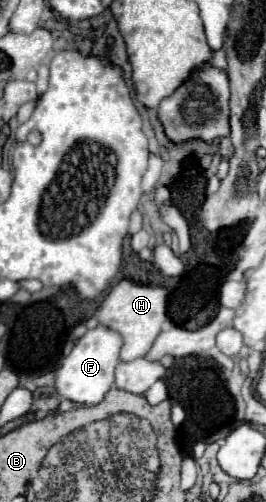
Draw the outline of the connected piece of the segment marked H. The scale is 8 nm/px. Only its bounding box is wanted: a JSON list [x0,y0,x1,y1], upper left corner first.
[96,278,168,362]

